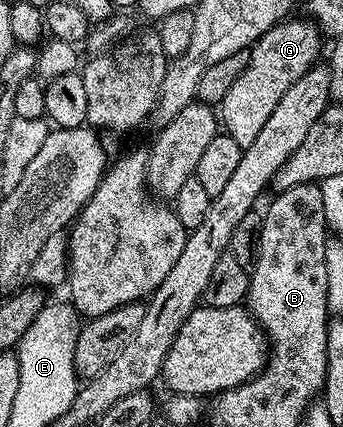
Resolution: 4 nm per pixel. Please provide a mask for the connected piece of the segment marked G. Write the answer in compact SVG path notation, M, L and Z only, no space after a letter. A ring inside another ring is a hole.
M287 19L273 25L264 35L250 46L250 58L240 71L236 83L228 87L228 95L220 103L220 125L226 134L240 146L248 146L256 134L268 123L268 115L276 111L276 103L284 99L284 91L300 79L309 69L313 69L322 53L324 34L313 20L294 21ZM222 109L222 113L221 113Z

